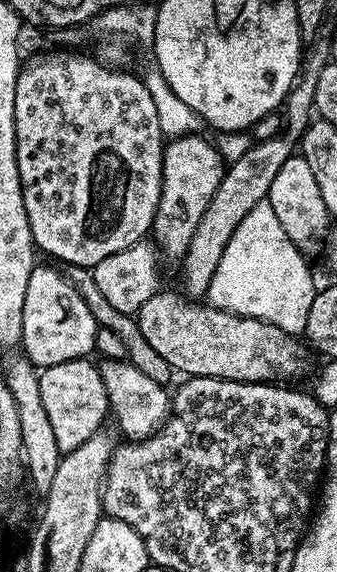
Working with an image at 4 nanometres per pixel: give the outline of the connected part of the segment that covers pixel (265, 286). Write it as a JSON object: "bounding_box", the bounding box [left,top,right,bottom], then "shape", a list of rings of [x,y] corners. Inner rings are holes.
{"bounding_box":[208,202,316,336],"shape":[[[270,202],[258,203],[256,209],[240,221],[236,233],[232,233],[232,241],[228,241],[220,257],[220,265],[216,265],[208,296],[209,306],[275,323],[289,335],[301,336],[316,292],[310,267],[302,255],[305,255],[303,248],[297,247],[292,237],[284,233]]]}

